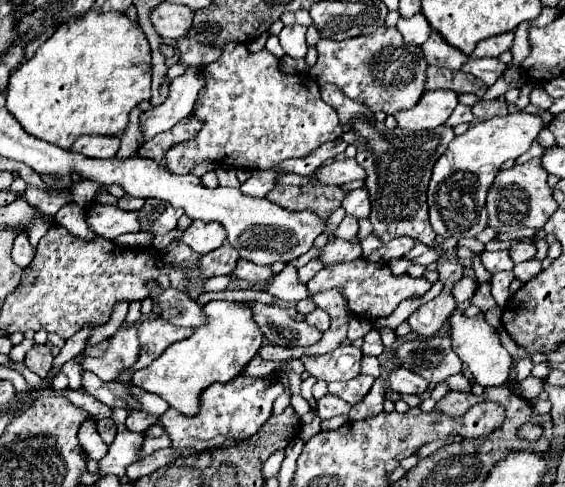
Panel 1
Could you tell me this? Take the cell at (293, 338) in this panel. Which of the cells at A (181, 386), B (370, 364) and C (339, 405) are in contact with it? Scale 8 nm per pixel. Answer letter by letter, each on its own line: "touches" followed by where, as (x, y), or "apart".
A: touches (258, 324)
B: apart
C: apart

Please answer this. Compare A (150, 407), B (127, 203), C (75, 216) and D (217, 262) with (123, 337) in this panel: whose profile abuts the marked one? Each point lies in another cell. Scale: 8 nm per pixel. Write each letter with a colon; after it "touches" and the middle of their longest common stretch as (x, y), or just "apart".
A: apart
B: apart
C: apart
D: apart

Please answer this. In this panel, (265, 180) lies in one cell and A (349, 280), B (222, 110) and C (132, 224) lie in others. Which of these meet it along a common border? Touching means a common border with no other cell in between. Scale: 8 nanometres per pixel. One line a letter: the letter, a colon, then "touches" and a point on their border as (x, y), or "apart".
A: apart
B: touches (263, 169)
C: apart

